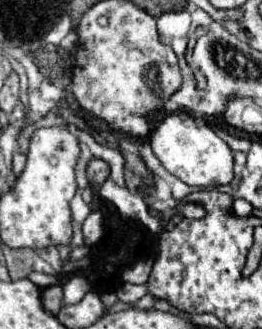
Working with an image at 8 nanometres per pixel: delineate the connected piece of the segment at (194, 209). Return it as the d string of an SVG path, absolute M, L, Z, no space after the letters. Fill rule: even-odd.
M189 203L185 205L178 213L181 217L187 217L187 219L201 219L205 215L205 209L201 205L195 205L195 203Z

